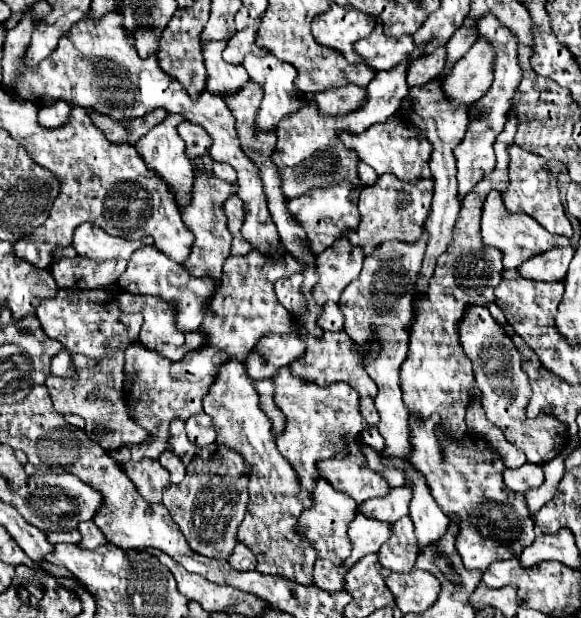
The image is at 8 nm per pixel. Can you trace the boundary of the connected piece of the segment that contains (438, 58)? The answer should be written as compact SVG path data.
M437 47L437 51L433 51L433 55L423 55L423 57L415 59L409 65L409 75L407 75L409 87L429 83L443 71L443 65L445 65L445 47Z

